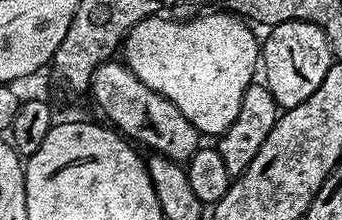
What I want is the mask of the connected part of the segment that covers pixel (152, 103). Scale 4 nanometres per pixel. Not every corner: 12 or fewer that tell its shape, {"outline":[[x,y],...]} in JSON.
{"outline":[[110,60],[90,80],[123,136],[174,162],[200,147],[194,124]]}

